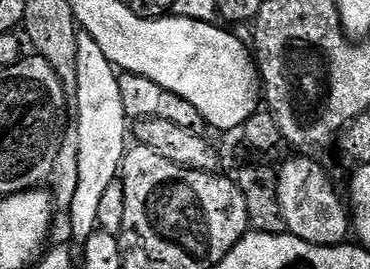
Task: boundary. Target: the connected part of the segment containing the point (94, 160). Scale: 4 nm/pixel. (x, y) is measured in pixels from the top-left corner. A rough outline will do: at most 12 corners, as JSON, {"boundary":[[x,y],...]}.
{"boundary":[[77,33],[79,179],[67,211],[83,244],[120,175],[129,119],[116,67]]}

